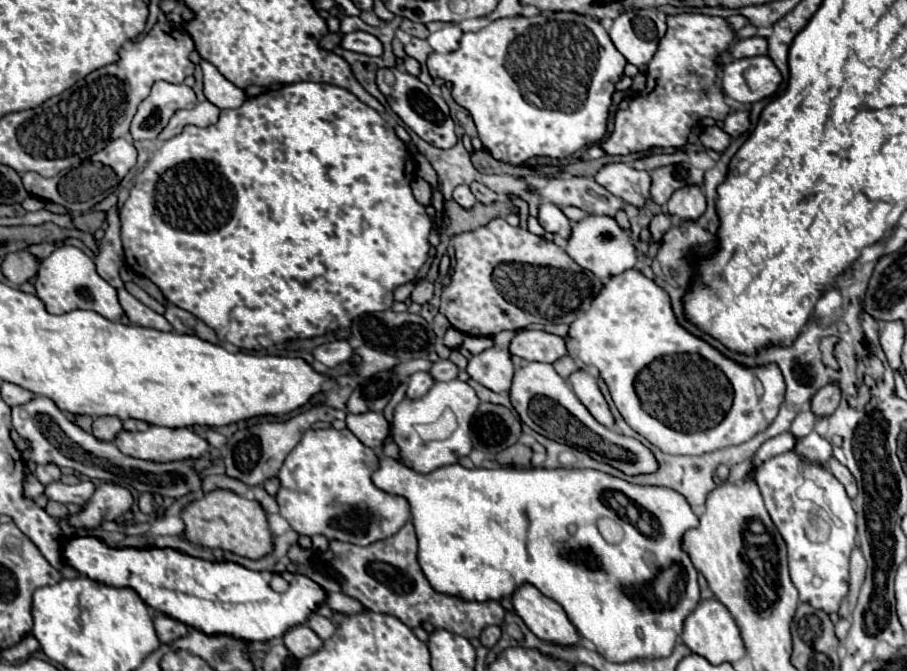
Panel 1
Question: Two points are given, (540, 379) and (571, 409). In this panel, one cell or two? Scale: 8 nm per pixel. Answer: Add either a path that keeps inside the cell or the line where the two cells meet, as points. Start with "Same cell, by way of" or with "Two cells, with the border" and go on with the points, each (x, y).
Same cell, by way of (571, 408)

